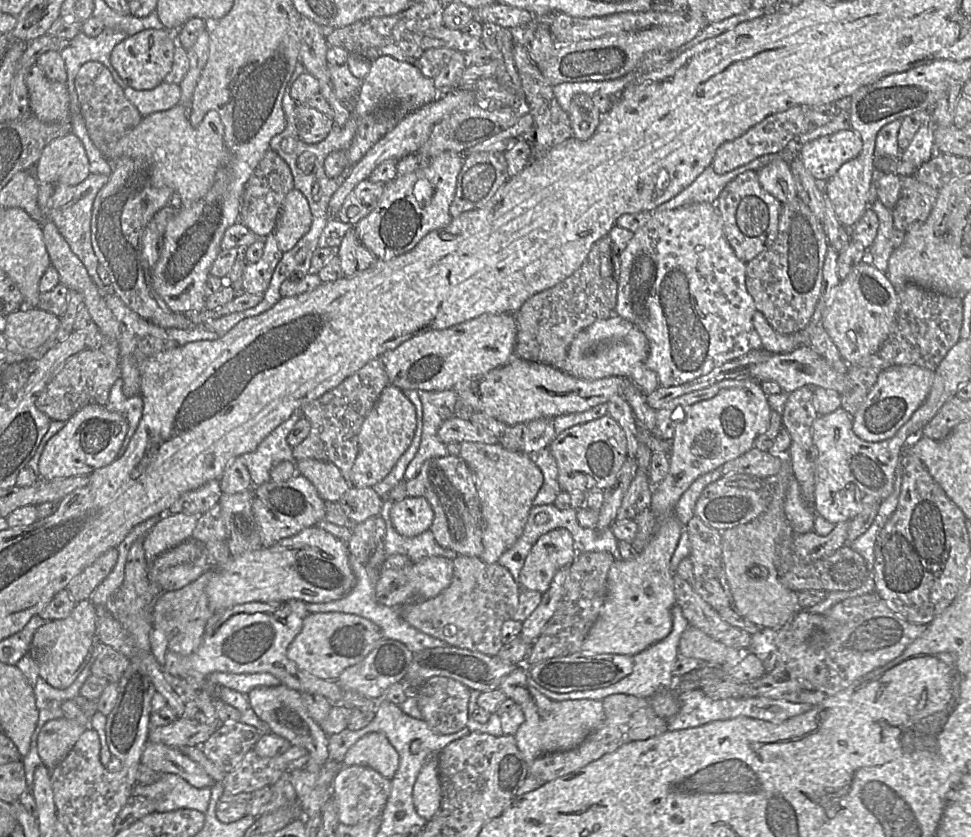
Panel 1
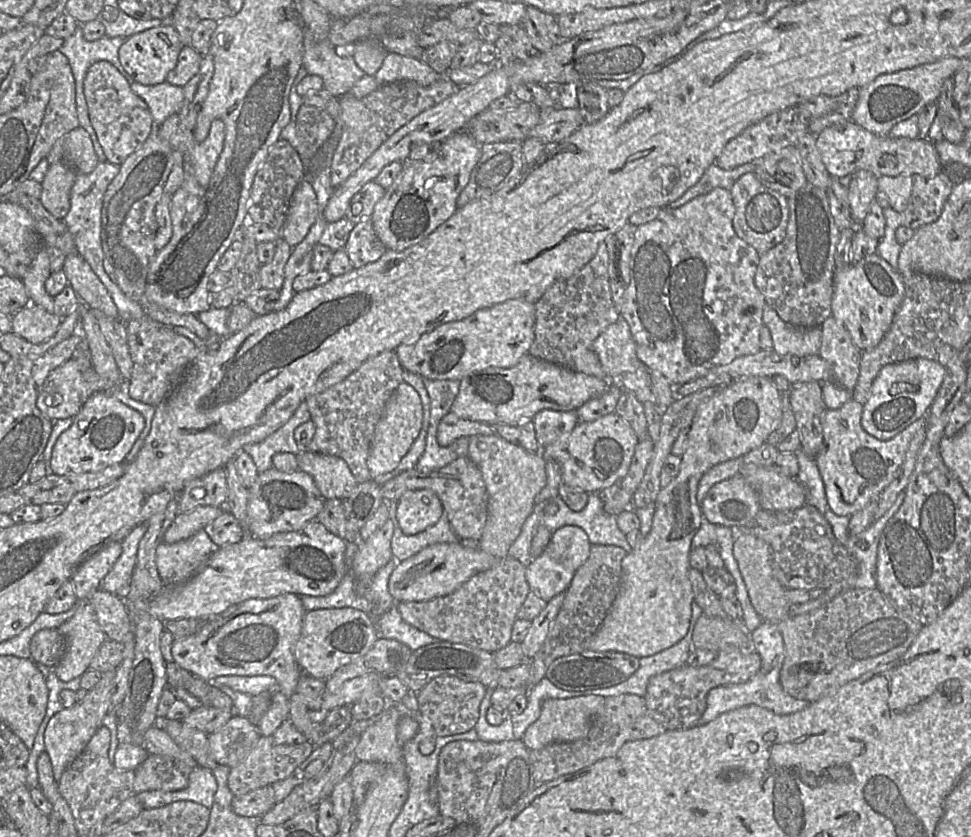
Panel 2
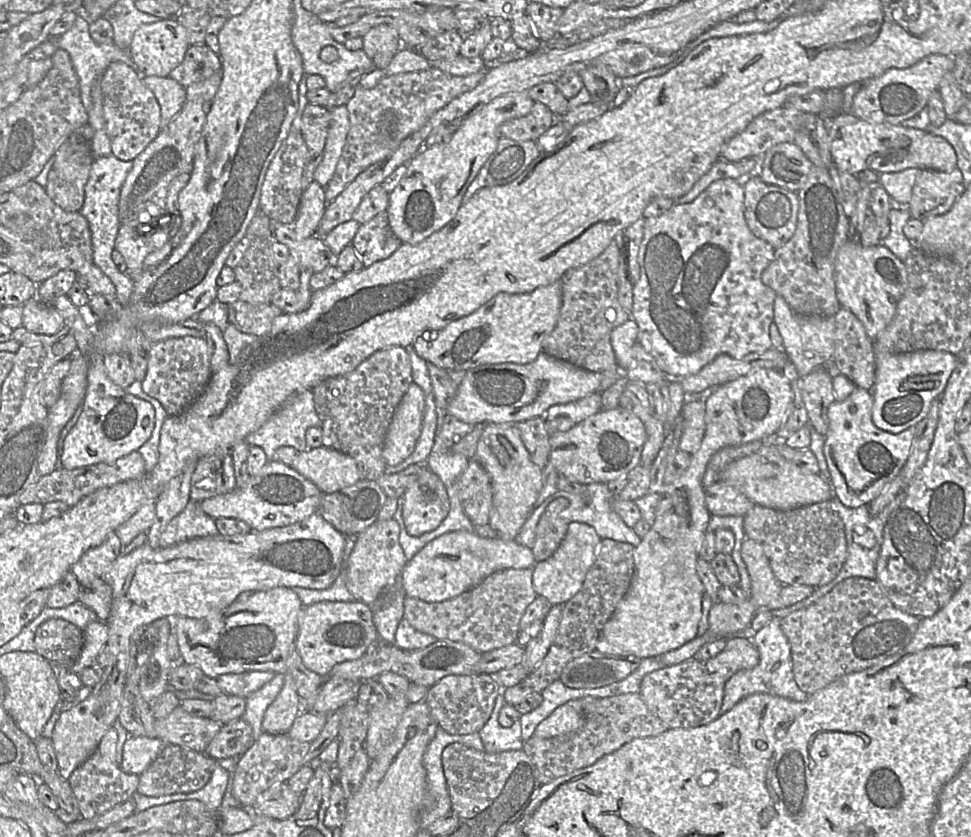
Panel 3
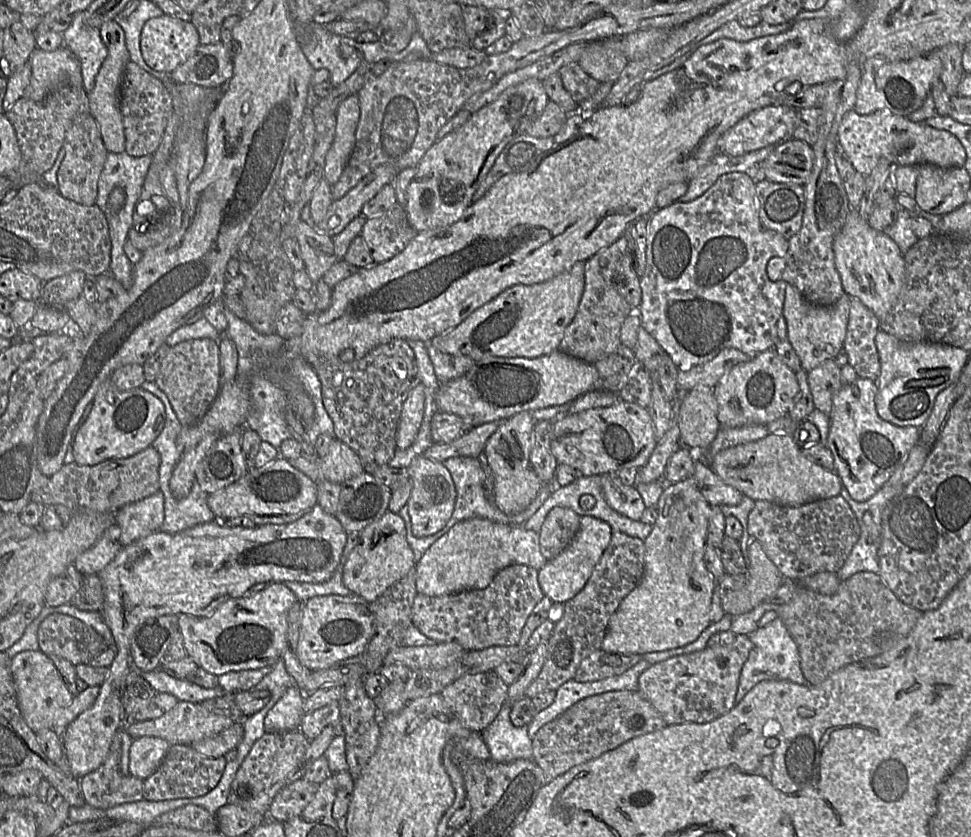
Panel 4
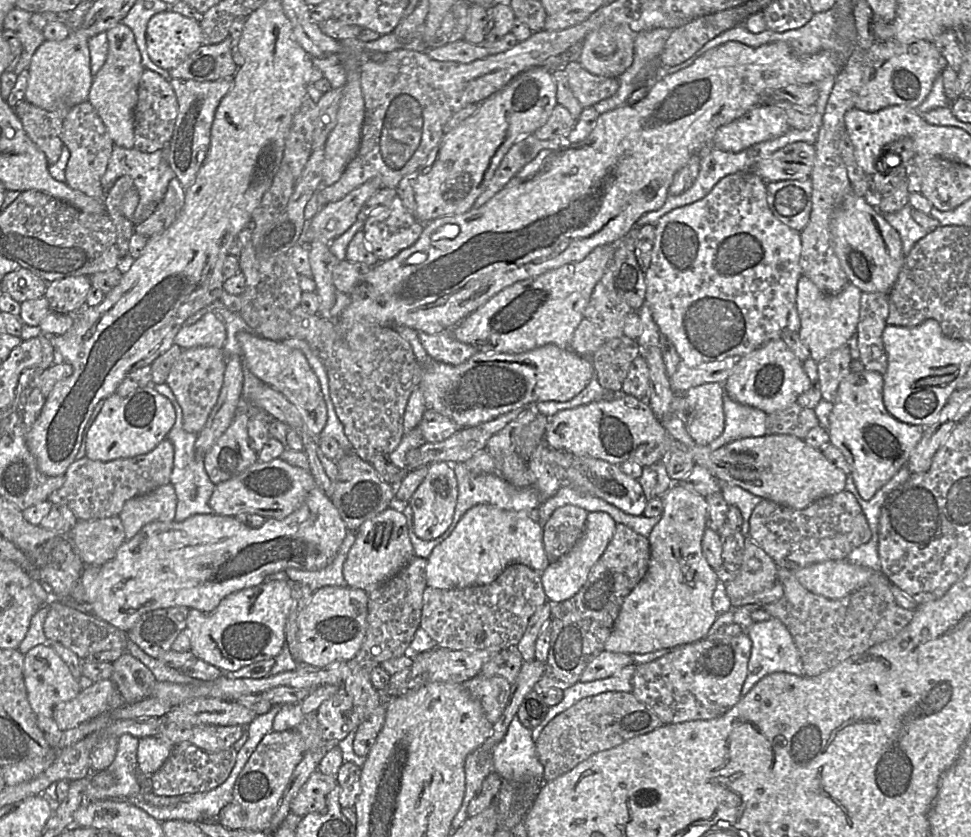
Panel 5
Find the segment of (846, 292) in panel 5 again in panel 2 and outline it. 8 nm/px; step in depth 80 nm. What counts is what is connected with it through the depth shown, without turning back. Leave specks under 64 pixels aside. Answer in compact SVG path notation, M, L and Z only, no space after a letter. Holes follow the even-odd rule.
M768 305L763 309L763 324L770 331L774 349L779 354L795 356L819 355L822 330L820 326L814 328L798 328L784 322L777 312Z

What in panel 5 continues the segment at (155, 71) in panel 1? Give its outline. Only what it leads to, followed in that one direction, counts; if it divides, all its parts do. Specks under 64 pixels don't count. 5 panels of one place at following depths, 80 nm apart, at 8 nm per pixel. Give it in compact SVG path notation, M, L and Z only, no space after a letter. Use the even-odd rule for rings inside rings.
M167 9L152 16L146 29L146 49L151 61L170 71L202 45L202 29L198 17L186 17Z

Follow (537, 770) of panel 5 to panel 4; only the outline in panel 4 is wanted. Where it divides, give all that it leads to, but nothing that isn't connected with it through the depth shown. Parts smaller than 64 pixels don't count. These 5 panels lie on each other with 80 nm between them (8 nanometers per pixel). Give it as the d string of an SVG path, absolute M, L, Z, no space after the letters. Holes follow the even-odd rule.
M506 700L494 721L481 732L491 759L500 763L518 759L533 760L532 740L528 736L528 726L515 727L511 723L509 705Z

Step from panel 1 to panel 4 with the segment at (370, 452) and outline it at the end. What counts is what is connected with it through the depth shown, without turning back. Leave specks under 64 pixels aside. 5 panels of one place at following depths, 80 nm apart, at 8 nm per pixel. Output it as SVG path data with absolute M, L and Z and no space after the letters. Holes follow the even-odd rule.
M418 383L403 402L396 433L396 449L406 449L414 442L422 423L425 388Z

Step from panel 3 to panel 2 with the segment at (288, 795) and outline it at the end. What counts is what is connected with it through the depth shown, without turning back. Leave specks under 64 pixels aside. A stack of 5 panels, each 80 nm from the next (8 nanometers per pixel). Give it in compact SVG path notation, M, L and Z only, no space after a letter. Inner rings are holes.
M266 786L243 795L234 796L232 809L236 815L241 817L261 818L276 803L273 787Z

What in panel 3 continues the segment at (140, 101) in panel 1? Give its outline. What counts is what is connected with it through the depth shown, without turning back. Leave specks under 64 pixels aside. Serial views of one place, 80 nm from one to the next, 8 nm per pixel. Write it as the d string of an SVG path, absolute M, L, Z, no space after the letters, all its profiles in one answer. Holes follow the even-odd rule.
M145 76L144 84L154 93L161 108L161 129L182 110L186 102L186 87L170 77Z

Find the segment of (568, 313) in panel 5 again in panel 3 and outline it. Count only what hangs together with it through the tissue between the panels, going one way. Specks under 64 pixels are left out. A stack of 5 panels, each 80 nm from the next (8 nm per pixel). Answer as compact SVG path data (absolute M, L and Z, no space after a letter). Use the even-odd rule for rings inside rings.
M560 281L538 287L529 293L509 294L500 292L473 313L449 323L437 332L417 338L412 347L427 363L454 371L468 371L486 364L530 363L542 352L542 341L555 328L561 304L562 287Z

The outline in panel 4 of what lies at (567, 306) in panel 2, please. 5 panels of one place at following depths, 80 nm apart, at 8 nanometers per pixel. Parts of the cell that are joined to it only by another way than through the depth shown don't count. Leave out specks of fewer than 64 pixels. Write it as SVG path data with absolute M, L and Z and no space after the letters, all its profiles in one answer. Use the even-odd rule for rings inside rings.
M621 235L610 246L585 261L584 291L577 312L565 329L558 351L586 363L594 364L602 357L616 352L620 347L621 325L633 310L614 287L614 271L621 255L627 251L623 235Z

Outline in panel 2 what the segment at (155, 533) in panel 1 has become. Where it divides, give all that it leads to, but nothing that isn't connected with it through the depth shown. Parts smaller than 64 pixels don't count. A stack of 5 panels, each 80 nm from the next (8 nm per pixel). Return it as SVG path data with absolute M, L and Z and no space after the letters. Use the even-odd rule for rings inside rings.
M198 506L179 513L163 536L163 542L173 544L195 534L226 510L224 506Z

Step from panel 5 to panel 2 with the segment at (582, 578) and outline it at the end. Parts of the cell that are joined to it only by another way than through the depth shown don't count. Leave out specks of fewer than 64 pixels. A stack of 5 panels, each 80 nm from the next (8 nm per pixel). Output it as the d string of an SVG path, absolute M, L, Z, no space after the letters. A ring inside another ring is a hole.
M565 525L554 531L543 553L532 559L526 567L526 580L530 590L546 602L564 593L577 569L588 559L591 546L586 532L578 526Z

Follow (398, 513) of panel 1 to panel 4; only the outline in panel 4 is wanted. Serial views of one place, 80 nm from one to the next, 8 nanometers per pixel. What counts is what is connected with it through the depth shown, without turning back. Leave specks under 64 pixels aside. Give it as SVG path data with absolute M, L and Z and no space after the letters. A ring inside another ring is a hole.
M425 458L412 459L407 467L412 489L407 501L412 534L416 538L431 536L442 530L449 521L455 506L456 489L449 470L442 462Z

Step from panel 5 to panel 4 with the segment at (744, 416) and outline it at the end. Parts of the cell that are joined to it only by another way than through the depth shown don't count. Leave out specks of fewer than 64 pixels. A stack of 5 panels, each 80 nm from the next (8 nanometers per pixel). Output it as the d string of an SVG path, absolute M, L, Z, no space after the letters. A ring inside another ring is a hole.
M747 425L742 427L733 427L733 428L720 428L718 434L710 446L705 450L704 458L708 460L709 466L711 459L721 450L724 450L729 447L733 447L739 444L744 444L748 442L753 442L765 438L768 434L767 425Z

